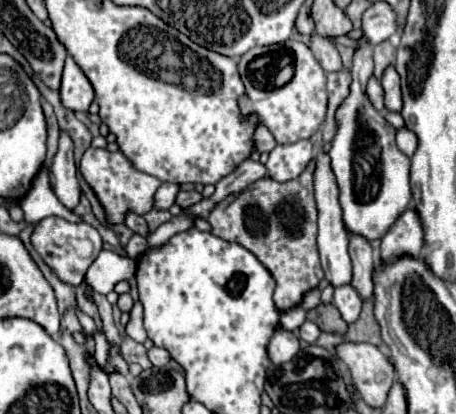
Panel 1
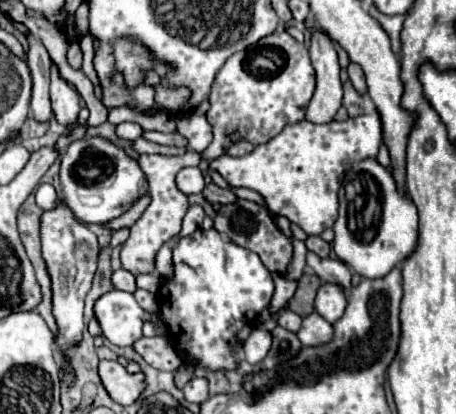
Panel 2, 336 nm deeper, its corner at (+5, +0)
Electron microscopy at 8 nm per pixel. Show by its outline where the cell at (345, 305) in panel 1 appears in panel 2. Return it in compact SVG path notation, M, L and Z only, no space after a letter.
M322 284L316 294L314 306L322 318L326 318L328 322L336 322L346 310L346 294L336 284Z

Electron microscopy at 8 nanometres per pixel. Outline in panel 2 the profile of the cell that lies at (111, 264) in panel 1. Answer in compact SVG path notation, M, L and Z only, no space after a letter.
M42 184L35 192L35 201L43 210L52 210L58 199L55 188L50 184Z

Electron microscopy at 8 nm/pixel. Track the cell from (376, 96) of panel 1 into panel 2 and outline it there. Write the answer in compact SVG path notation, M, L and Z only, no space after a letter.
M350 62L348 76L350 76L350 82L352 82L352 86L356 88L358 94L366 94L368 92L368 86L366 86L366 80L364 80L364 72L362 72L362 68L358 64Z

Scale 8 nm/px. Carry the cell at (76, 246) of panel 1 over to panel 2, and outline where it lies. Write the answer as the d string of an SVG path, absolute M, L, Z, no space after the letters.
M142 196L126 214L122 214L122 216L118 216L118 218L114 218L114 222L108 222L106 224L106 228L110 228L110 230L120 230L120 228L130 228L140 216L142 216L142 212L144 212L144 208L148 206L148 202L150 202L150 198L148 196Z

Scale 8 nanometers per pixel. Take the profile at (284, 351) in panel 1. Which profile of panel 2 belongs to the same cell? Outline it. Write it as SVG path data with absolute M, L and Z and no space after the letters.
M256 328L244 342L244 356L250 364L258 364L260 360L266 358L266 354L270 352L270 346L272 346L270 332L264 328Z

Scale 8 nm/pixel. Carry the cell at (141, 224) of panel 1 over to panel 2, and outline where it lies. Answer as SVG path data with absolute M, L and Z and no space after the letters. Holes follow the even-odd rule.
M82 138L72 142L62 158L60 182L64 204L78 220L92 224L106 224L112 218L118 218L148 190L146 176L138 162L128 158L120 148L104 138ZM86 158L90 162L86 162Z

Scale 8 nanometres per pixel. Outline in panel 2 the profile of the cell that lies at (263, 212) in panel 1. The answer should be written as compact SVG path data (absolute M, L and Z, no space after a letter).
M238 198L234 204L226 204L218 210L216 218L214 218L214 228L228 236L234 244L250 250L250 252L256 252L262 260L262 264L270 270L270 272L276 272L276 274L286 274L286 268L292 260L292 252L294 252L294 246L290 242L290 238L286 238L282 234L282 230L276 226L274 218L270 216L270 212L256 204L256 202L250 202L250 200L242 200Z

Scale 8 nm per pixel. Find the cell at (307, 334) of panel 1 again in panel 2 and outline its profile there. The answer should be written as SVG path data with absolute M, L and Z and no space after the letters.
M284 310L278 316L278 324L290 332L298 332L298 326L302 326L302 318L298 314L294 314L292 310Z

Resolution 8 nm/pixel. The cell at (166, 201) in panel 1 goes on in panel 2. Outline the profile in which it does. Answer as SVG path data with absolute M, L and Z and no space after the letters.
M182 168L176 174L176 186L184 192L184 194L200 194L204 188L204 176L200 172L200 168Z

